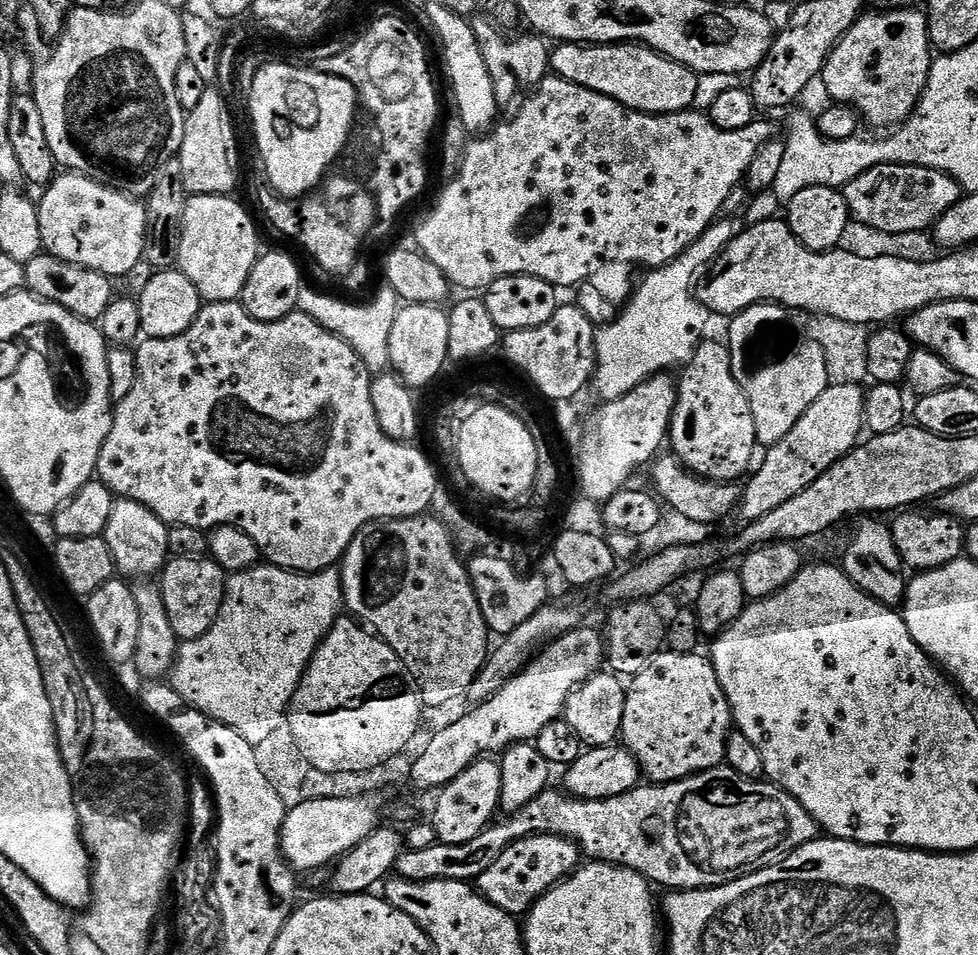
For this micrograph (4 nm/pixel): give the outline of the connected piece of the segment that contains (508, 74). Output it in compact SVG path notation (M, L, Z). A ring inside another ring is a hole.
M480 18L474 24L474 38L478 42L478 50L482 50L486 70L490 70L490 82L494 82L497 105L504 106L504 104L512 103L515 105L517 103L516 95L523 88L525 90L534 89L550 75L549 41L539 34L503 36L494 25L487 24L487 22L492 23L487 19Z

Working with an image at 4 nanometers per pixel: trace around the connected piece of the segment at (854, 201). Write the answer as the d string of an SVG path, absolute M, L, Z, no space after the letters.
M879 164L858 174L842 191L853 221L887 234L927 232L962 197L960 183L950 174L913 164Z

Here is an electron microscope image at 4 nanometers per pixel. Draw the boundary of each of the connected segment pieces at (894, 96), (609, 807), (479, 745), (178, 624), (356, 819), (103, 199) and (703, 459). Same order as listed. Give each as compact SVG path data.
M897 8L895 10L872 10L861 15L844 39L837 40L836 47L824 63L822 81L828 91L829 101L847 104L855 108L865 125L873 124L880 130L892 130L911 116L930 74L934 59L934 49L928 40L928 17L916 8Z
M721 766L711 768L705 772L697 772L694 776L688 776L684 780L675 780L673 784L654 784L649 783L647 786L638 786L632 792L626 794L618 794L618 798L606 798L605 800L577 800L575 796L569 796L563 790L545 790L542 794L538 794L526 806L522 806L522 810L511 813L507 818L499 824L493 823L485 828L482 834L478 834L478 838L470 838L470 842L462 842L461 844L442 844L435 843L424 850L405 850L400 853L400 857L396 860L394 869L395 875L402 880L417 880L418 882L426 882L427 880L463 880L465 882L474 882L486 870L490 870L490 866L494 866L494 862L498 857L505 852L515 840L521 840L527 836L561 836L567 840L573 840L578 845L581 853L589 861L603 862L605 864L616 864L619 868L633 868L639 876L643 876L645 880L653 885L661 884L664 890L687 890L690 888L717 888L723 884L734 882L743 876L754 874L763 868L769 868L771 864L778 864L785 860L787 856L794 850L798 850L803 844L808 844L810 841L817 839L818 825L816 819L807 812L803 806L798 803L789 792L782 788L776 787L771 782L765 782L763 779L748 780L742 774L738 774L732 768Z
M581 626L558 637L557 640L553 640L539 653L532 664L515 676L509 684L502 686L502 690L498 690L498 694L490 697L485 704L472 706L465 717L459 719L454 726L447 727L446 730L438 730L430 747L414 766L410 779L411 786L416 787L416 790L445 788L451 780L458 778L458 774L462 774L462 770L466 770L474 761L487 757L489 754L496 754L492 752L503 754L516 744L535 741L536 736L542 734L542 730L546 730L546 726L550 726L552 720L561 719L564 714L564 704L570 698L570 694L575 688L581 688L588 679L601 671L606 660L606 641L603 635L588 627Z
M172 558L164 566L162 591L166 614L181 641L197 640L214 626L224 604L226 573L211 558Z
M375 795L326 798L325 800L304 800L298 806L288 808L280 831L280 850L284 853L288 867L300 874L312 872L315 868L326 867L327 869L344 853L354 850L358 842L365 840L375 828L381 827L380 804L376 800L378 799Z
M69 171L57 175L52 183L43 189L43 192L44 197L38 200L38 226L42 230L43 251L47 255L62 258L62 262L70 262L74 266L86 266L90 270L98 270L110 277L126 274L127 271L133 270L145 259L148 246L148 209L137 197L127 192L119 192L117 188L112 188L109 184L99 184L98 181L82 175L81 172Z
M711 338L705 339L696 347L691 360L683 365L680 374L670 429L671 451L689 472L705 480L739 481L739 476L753 467L752 455L758 451L758 445L754 414L750 414L744 385L733 369L731 347L724 342L719 344Z

